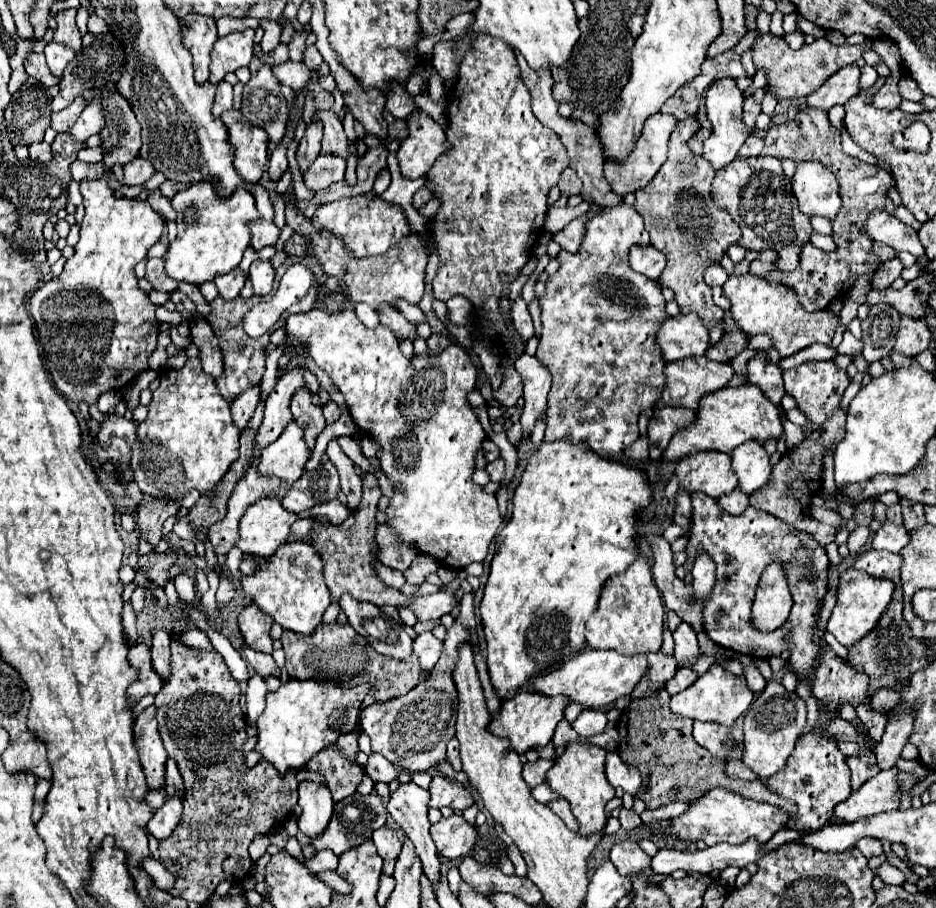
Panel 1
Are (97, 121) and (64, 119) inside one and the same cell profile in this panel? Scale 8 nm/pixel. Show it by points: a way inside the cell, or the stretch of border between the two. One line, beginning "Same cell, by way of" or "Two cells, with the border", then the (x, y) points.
Two cells, with the border (67, 132), (69, 128), (73, 127), (81, 112), (86, 108), (86, 105)

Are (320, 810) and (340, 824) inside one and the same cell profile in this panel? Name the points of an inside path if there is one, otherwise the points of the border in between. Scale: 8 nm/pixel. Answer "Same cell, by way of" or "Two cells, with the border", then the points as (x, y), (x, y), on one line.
Two cells, with the border (299, 831), (310, 839), (320, 836), (331, 821), (334, 803)

